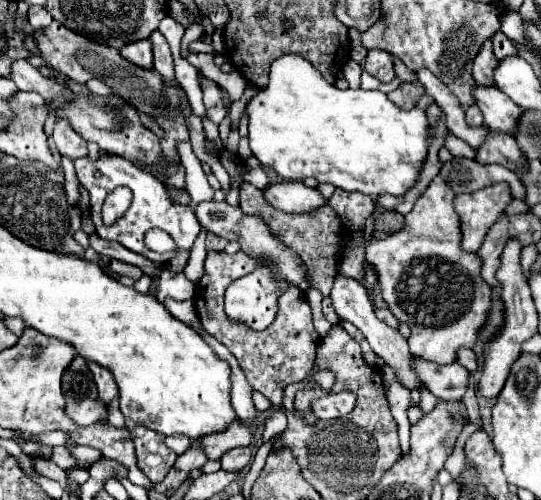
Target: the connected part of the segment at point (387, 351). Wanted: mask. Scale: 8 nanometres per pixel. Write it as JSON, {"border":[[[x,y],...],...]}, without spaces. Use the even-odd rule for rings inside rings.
{"border":[[[335,278],[333,282],[333,290],[331,290],[331,300],[333,300],[333,308],[337,312],[337,316],[341,320],[349,320],[351,324],[355,324],[363,336],[367,338],[367,342],[371,344],[373,352],[379,354],[389,366],[393,366],[393,370],[397,372],[399,380],[409,388],[419,388],[421,380],[415,376],[415,372],[411,372],[411,352],[409,352],[409,346],[407,346],[407,338],[401,336],[399,328],[391,328],[387,326],[385,322],[381,322],[375,312],[373,312],[373,306],[365,294],[365,286],[361,282],[355,282],[355,280],[349,280],[349,278]]]}

